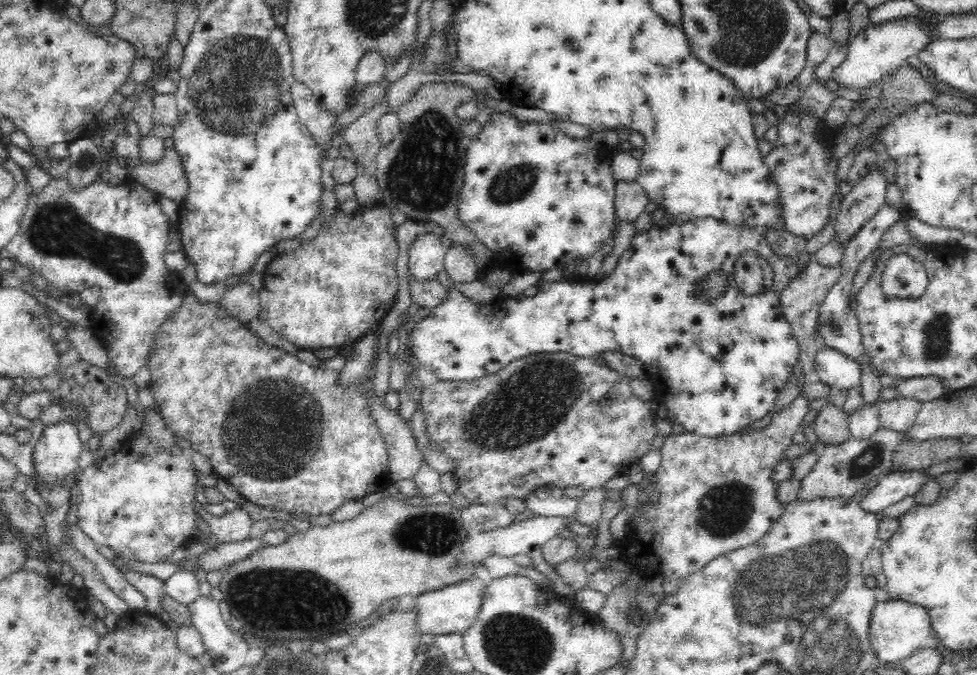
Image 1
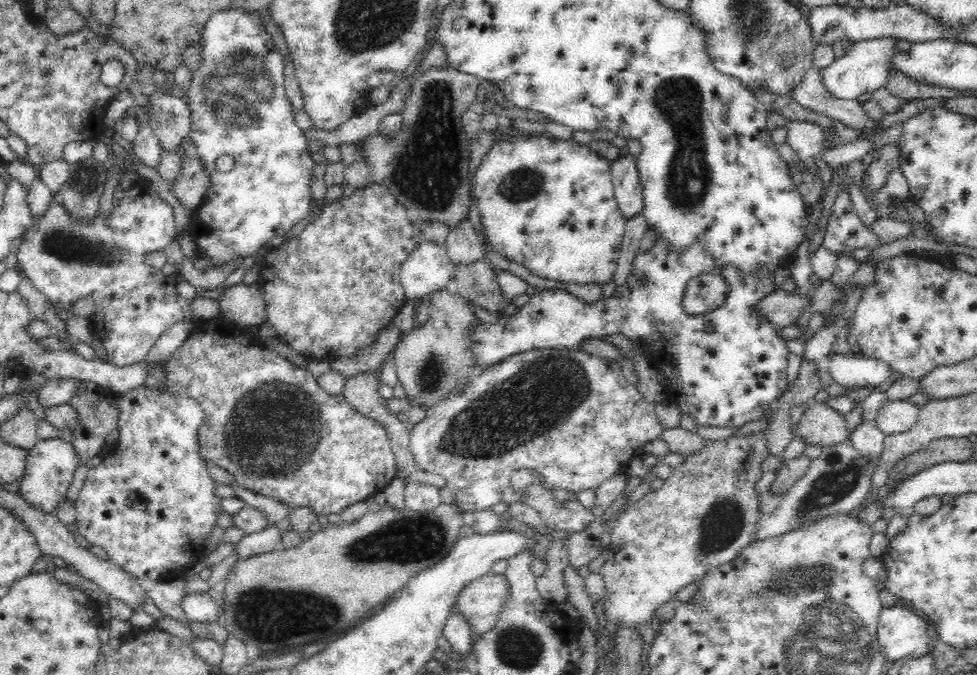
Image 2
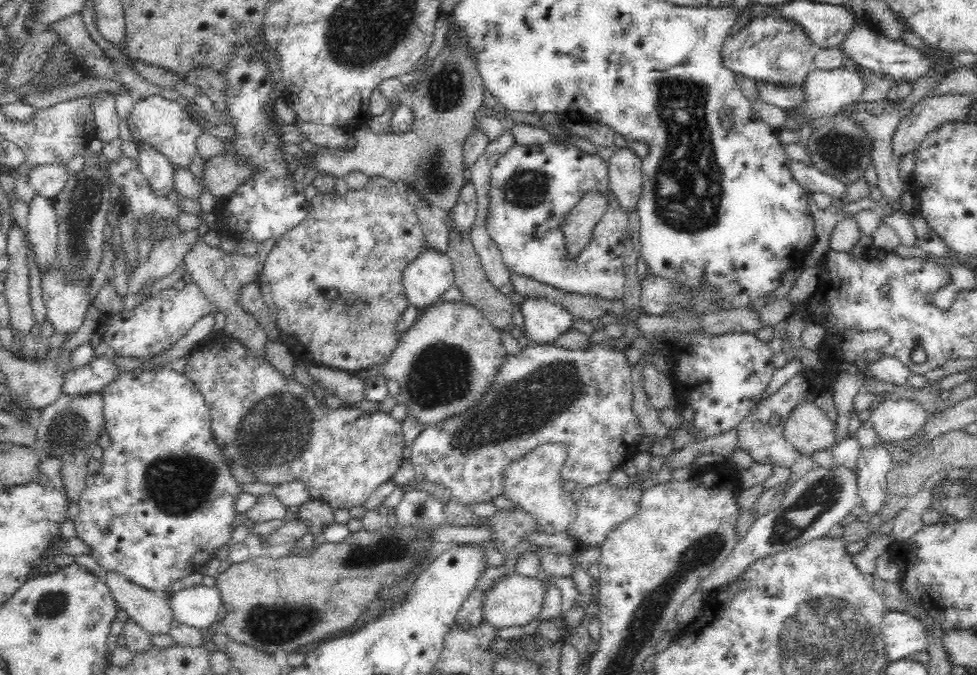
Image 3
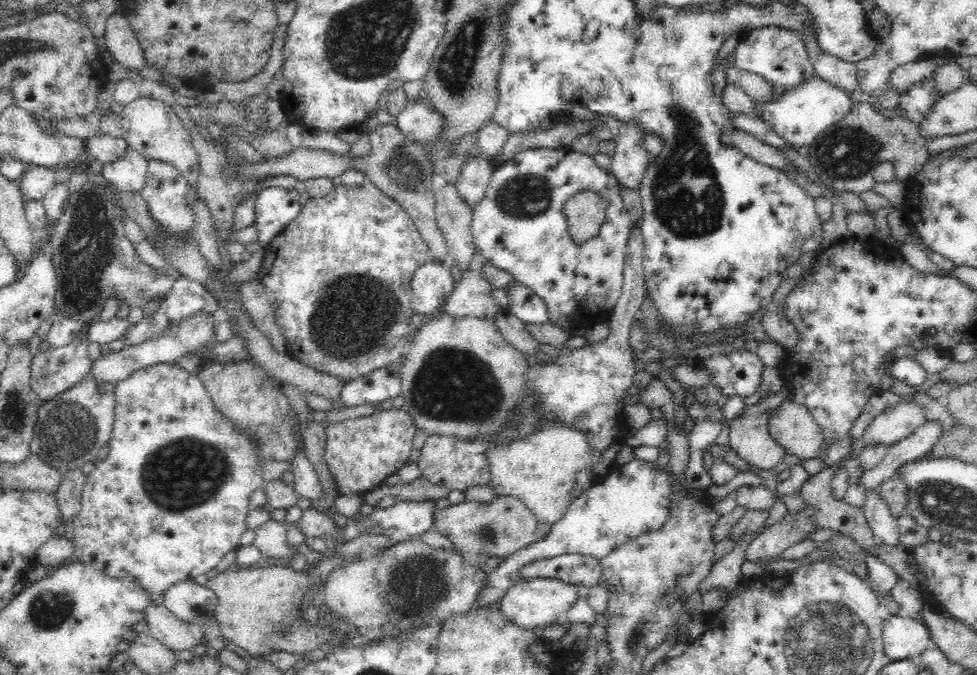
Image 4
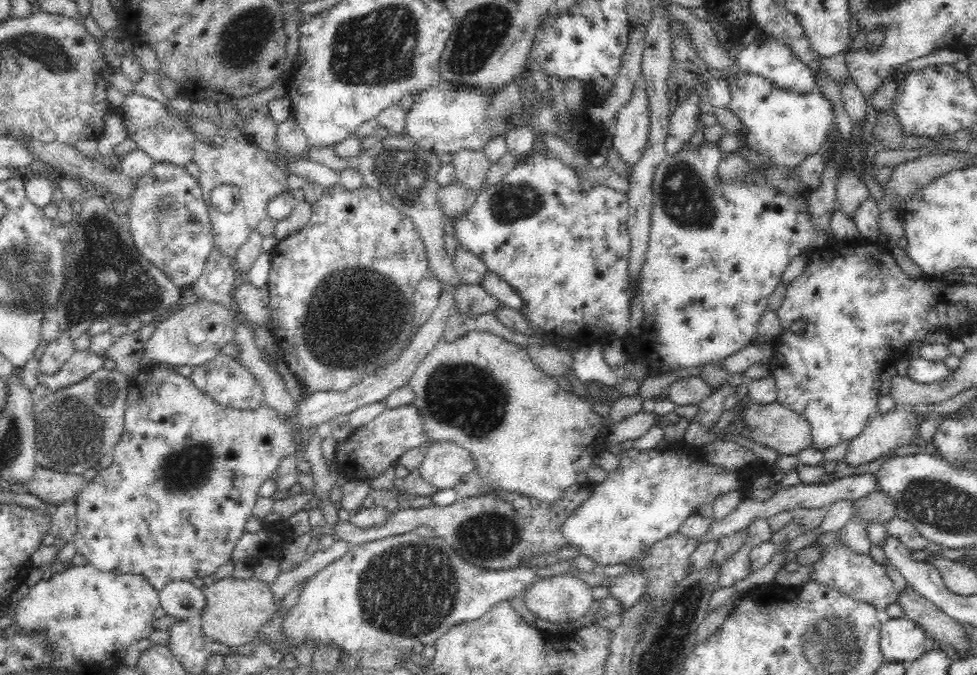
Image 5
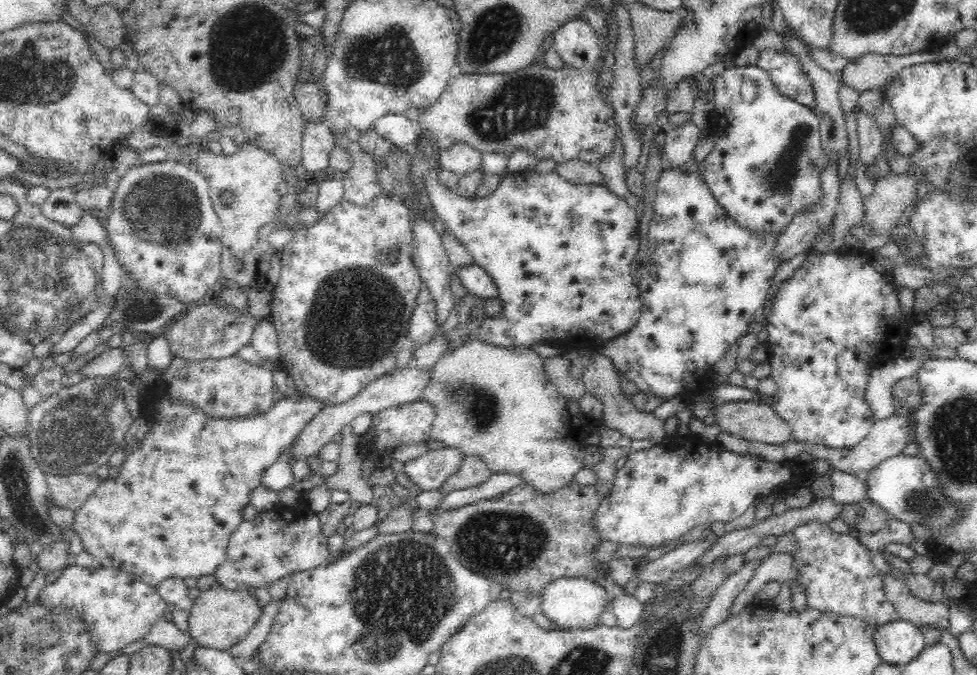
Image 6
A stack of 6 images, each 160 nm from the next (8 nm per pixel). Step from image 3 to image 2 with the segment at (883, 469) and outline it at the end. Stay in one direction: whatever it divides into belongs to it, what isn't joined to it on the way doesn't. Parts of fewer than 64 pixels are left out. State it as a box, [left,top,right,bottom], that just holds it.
[849,421,886,461]

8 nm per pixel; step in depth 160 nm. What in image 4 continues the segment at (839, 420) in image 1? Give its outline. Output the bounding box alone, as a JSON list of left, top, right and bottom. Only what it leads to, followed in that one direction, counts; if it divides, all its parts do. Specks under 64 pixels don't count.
[768,401,825,464]

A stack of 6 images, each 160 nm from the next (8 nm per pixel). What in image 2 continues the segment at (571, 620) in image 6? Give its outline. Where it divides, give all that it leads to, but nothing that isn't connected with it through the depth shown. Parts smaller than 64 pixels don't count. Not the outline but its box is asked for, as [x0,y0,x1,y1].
[453,573,509,635]

